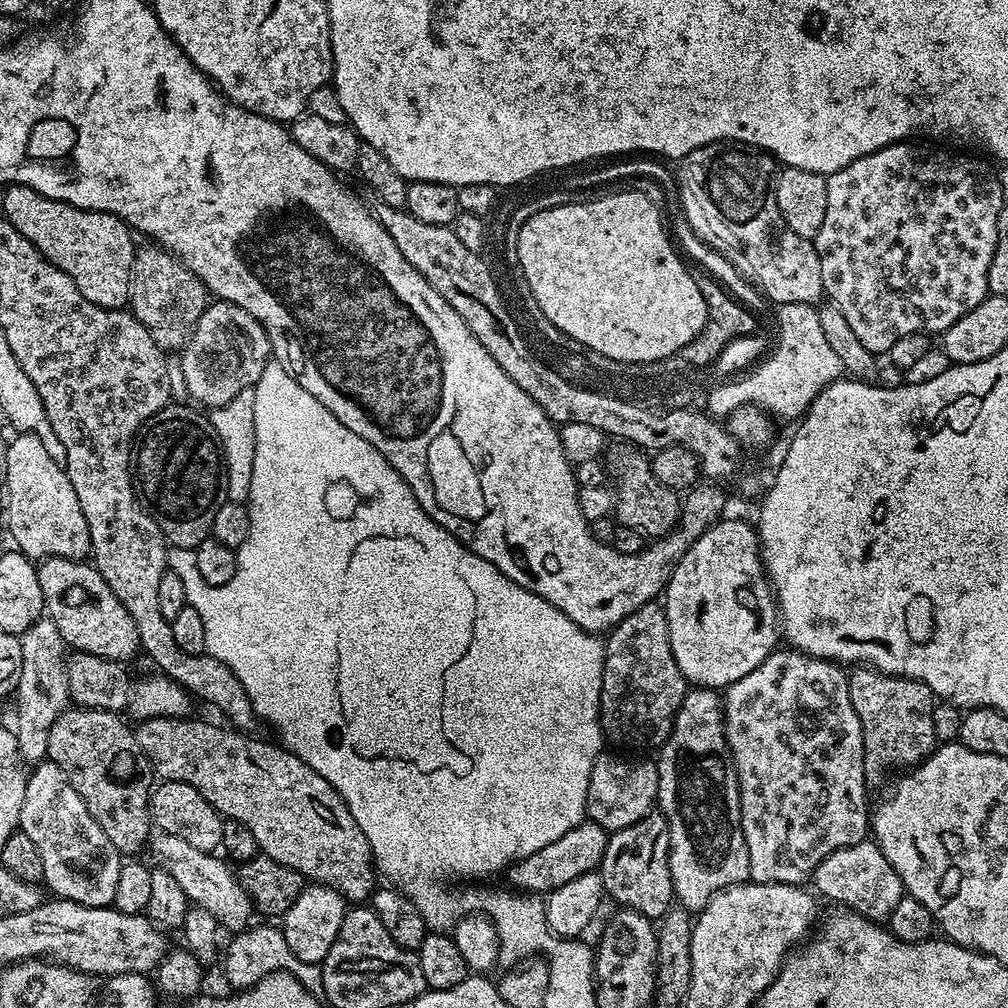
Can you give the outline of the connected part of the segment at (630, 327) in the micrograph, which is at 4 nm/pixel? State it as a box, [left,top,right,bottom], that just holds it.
[517,192,706,362]

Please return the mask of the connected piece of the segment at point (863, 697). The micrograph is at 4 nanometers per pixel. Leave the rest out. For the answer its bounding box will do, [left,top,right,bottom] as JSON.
[847,666,938,789]

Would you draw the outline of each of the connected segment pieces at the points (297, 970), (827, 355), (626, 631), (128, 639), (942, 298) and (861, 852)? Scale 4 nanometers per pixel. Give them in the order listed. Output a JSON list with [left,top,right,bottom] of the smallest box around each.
[[222,926,324,995],[706,304,842,422],[600,603,690,754],[36,556,141,662],[814,142,1006,354],[810,838,906,922]]

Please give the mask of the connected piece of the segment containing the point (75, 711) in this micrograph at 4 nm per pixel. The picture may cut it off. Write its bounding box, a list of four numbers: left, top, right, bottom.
[47,707,154,856]

